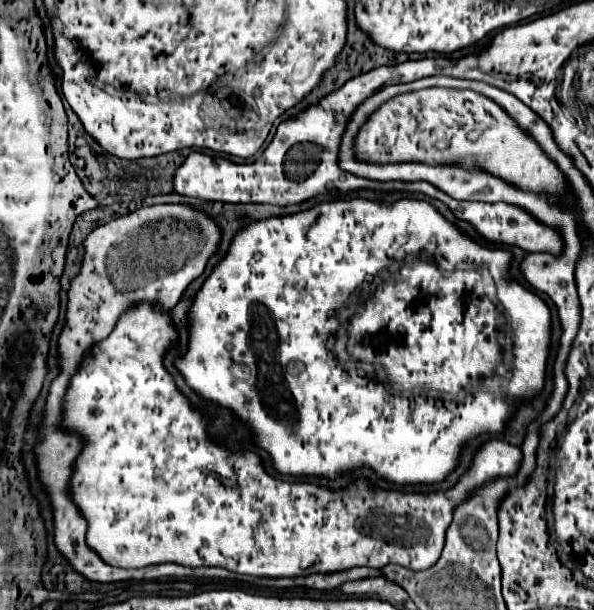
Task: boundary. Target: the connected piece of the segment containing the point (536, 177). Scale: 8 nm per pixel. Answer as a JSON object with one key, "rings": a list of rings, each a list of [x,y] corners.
{"rings":[[[426,88],[400,94],[382,104],[360,128],[356,140],[356,158],[372,162],[420,160],[430,164],[462,162],[468,168],[482,168],[500,178],[534,192],[544,192],[558,200],[566,190],[562,172],[544,156],[530,136],[520,132],[508,114],[492,100],[472,90]]]}

